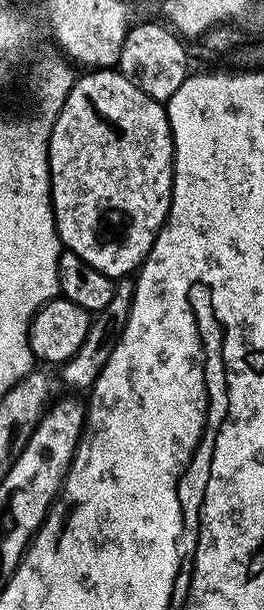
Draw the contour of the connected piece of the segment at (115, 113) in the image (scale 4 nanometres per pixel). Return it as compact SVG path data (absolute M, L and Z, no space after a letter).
M100 68L84 72L87 73L84 76L82 73L76 79L75 85L69 90L69 94L55 119L55 125L51 131L51 141L47 144L47 161L49 162L49 174L51 175L51 205L55 215L59 243L66 251L85 258L85 262L89 262L89 266L101 270L101 274L112 278L131 276L149 254L157 234L163 229L163 224L167 220L167 211L171 205L175 143L171 140L171 127L167 121L167 109L162 103L150 97L149 94L143 93L118 70Z

